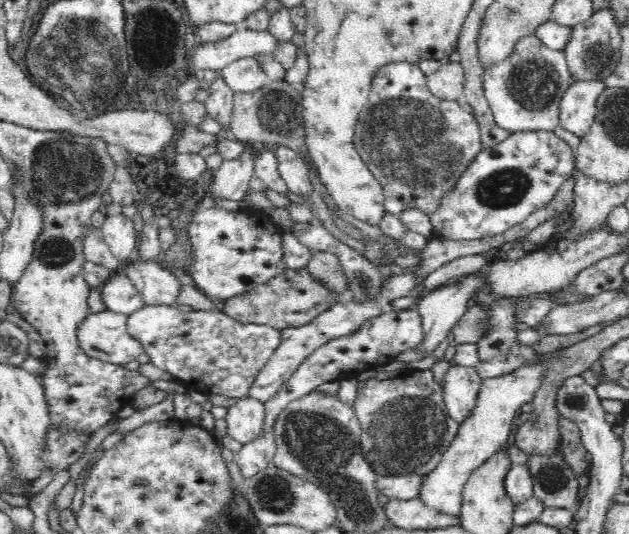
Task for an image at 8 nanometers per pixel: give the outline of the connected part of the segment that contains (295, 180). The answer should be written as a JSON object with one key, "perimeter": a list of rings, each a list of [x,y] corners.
{"perimeter":[[[279,145],[273,150],[277,155],[279,173],[290,192],[297,194],[299,198],[309,198],[312,187],[307,163],[303,161],[298,152],[291,150],[288,146]]]}

